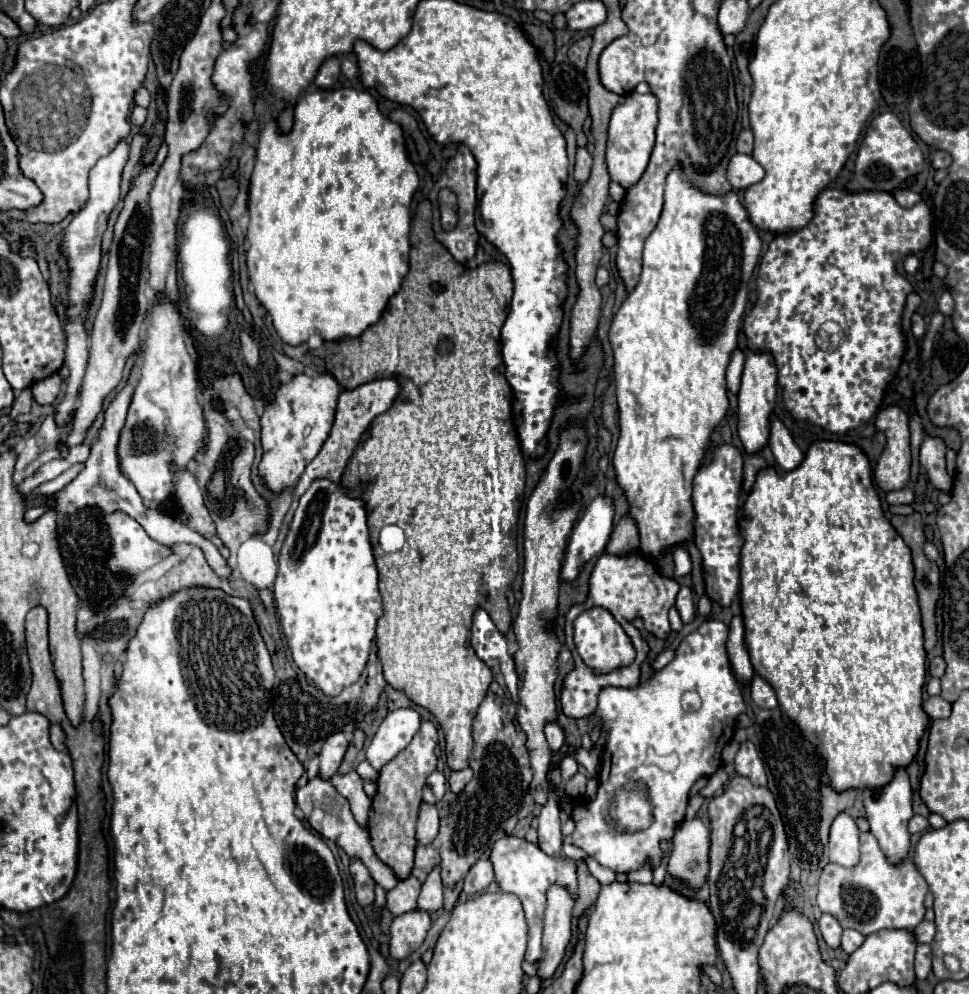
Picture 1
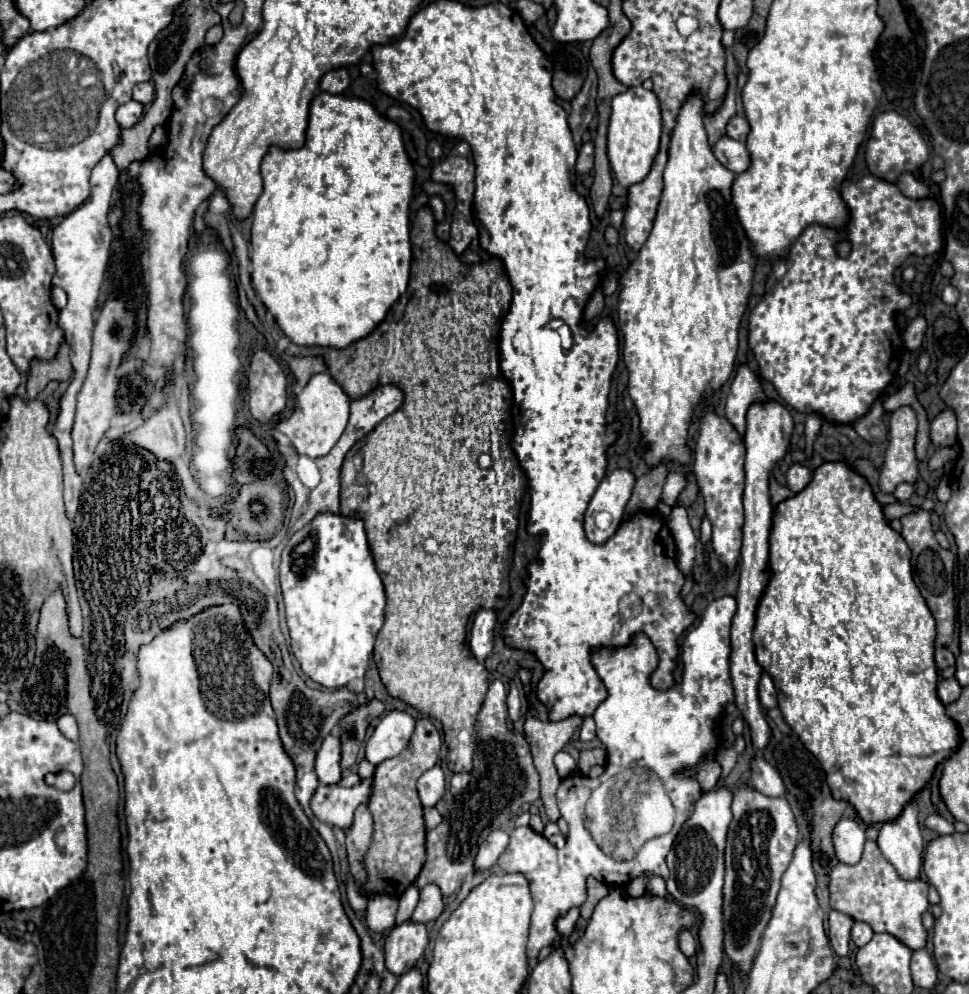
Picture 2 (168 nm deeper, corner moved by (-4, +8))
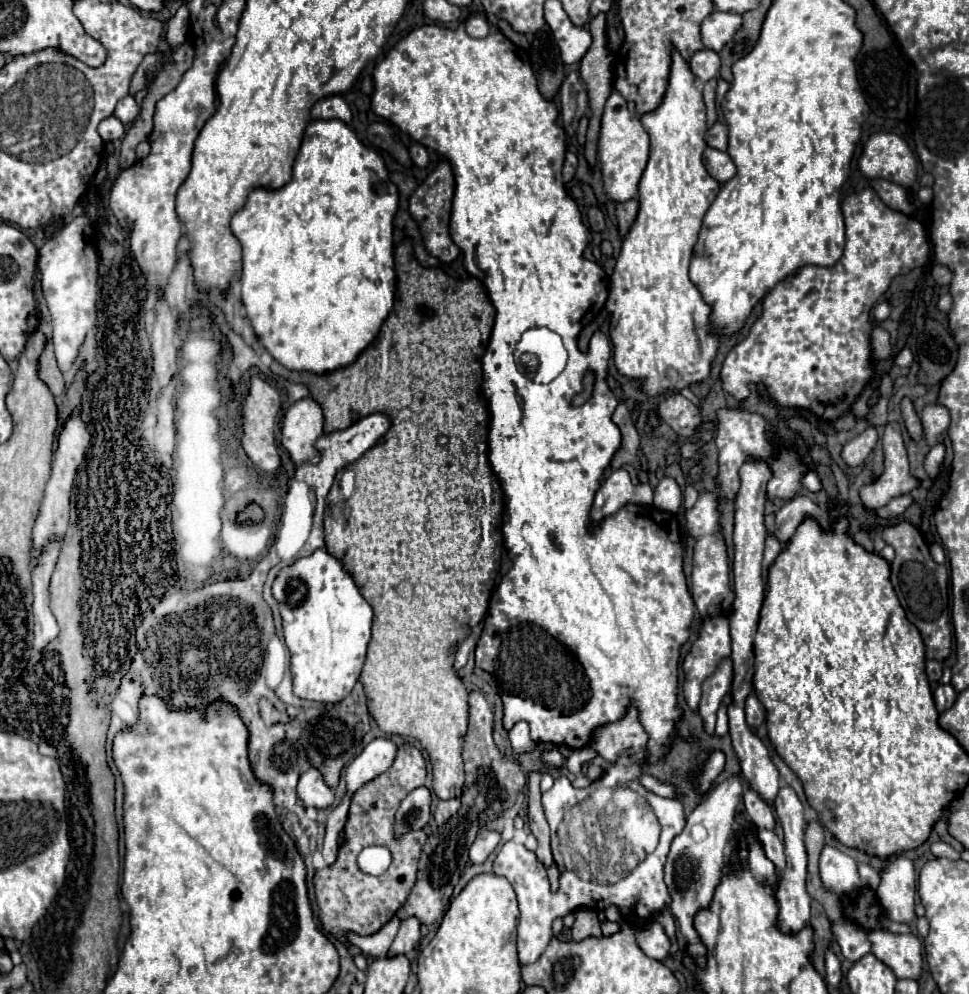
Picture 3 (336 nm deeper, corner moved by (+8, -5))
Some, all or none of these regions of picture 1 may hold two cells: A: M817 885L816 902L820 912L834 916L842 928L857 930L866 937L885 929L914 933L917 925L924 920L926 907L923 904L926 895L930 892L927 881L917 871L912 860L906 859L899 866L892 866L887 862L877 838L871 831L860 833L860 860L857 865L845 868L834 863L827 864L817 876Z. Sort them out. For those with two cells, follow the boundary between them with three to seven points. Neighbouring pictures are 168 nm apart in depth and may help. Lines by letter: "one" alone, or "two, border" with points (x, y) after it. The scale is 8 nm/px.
A: one

